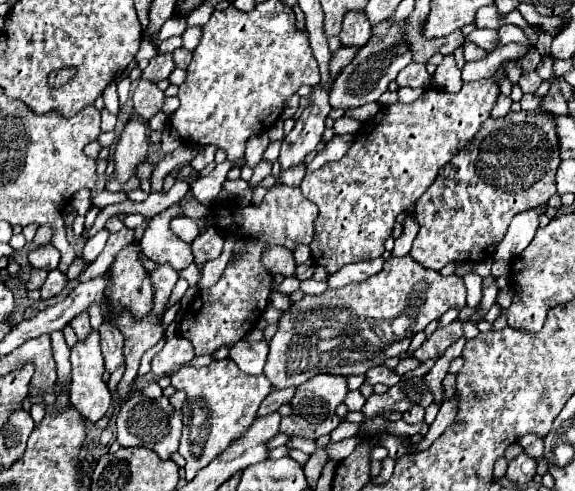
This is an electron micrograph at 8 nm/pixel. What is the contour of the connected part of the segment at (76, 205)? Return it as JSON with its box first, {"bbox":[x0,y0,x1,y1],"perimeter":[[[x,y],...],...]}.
{"bbox":[70,188,91,217],"perimeter":[[[84,188],[73,195],[74,196],[70,199],[70,205],[77,211],[79,216],[85,217],[91,207],[90,190]]]}

